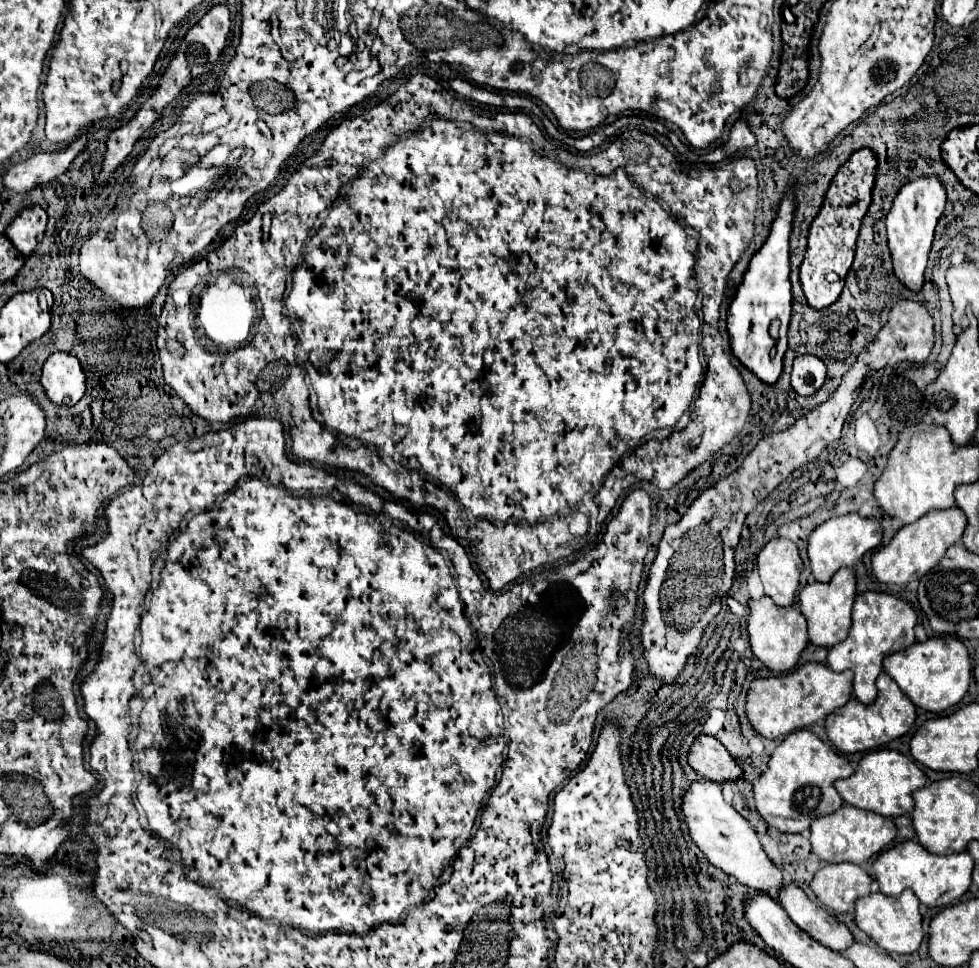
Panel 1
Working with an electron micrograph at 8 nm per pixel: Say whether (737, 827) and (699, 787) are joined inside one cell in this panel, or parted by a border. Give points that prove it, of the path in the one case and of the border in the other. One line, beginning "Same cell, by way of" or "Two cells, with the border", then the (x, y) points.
Same cell, by way of (715, 808)

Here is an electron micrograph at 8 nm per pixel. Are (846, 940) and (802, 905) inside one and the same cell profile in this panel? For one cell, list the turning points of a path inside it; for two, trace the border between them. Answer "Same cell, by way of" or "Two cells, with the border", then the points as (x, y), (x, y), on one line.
Same cell, by way of (823, 930)

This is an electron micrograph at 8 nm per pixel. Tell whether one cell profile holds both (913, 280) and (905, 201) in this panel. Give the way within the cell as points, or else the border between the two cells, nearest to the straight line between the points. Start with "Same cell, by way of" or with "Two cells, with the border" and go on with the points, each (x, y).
Same cell, by way of (911, 272), (911, 239)

